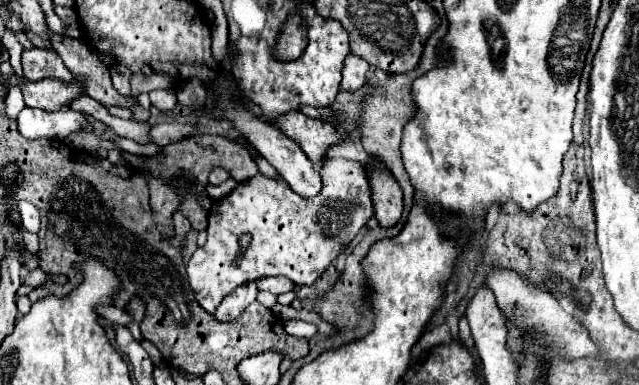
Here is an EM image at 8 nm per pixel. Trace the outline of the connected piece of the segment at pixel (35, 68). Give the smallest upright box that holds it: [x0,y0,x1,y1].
[21,48,69,80]

